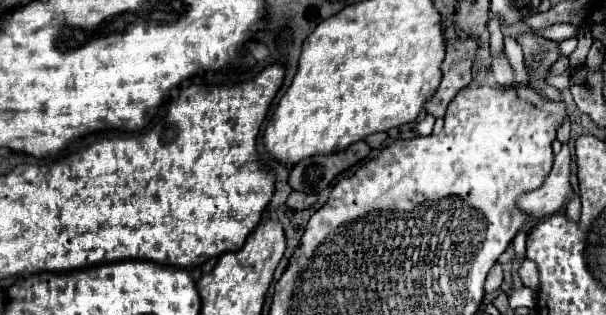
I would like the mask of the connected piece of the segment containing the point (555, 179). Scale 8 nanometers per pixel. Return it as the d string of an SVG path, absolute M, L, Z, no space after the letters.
M563 146L561 152L555 156L553 168L545 178L543 186L519 198L519 208L535 218L525 228L525 232L529 232L537 224L537 218L541 220L543 216L557 214L567 206L567 202L573 198L569 176L571 176L571 154L569 154L569 148Z

